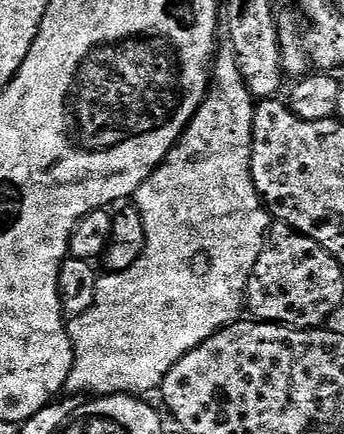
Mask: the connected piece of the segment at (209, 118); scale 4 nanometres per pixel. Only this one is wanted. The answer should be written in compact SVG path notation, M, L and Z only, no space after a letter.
M230 40L223 41L217 47L212 81L196 116L187 124L178 145L170 149L166 161L134 193L132 202L142 214L146 233L146 247L140 260L119 274L103 273L98 279L96 304L78 318L69 319L74 363L66 381L67 395L146 396L149 390L157 391L172 364L243 313L246 285L272 225L270 211L254 187L250 171L255 105L240 72L234 45Z

